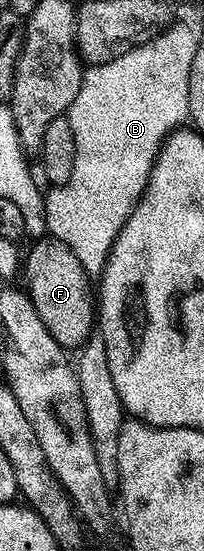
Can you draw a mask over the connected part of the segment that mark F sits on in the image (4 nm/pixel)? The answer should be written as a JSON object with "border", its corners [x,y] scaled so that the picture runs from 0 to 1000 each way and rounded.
{"border":[[[196,430],[162,441],[176,443],[137,456],[127,534],[167,561],[186,561],[186,575],[206,575],[245,612],[294,630],[387,633],[461,601],[461,521],[431,515],[441,501],[402,488],[382,466],[363,466],[343,445],[250,430]]]}

